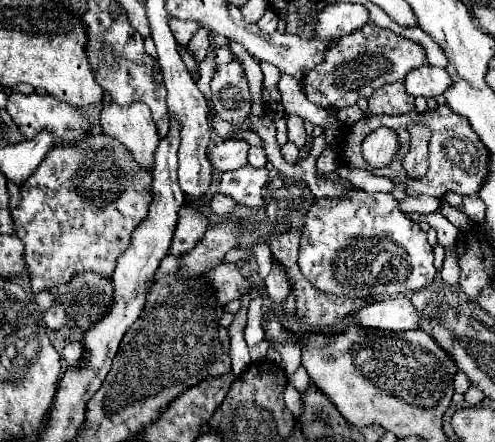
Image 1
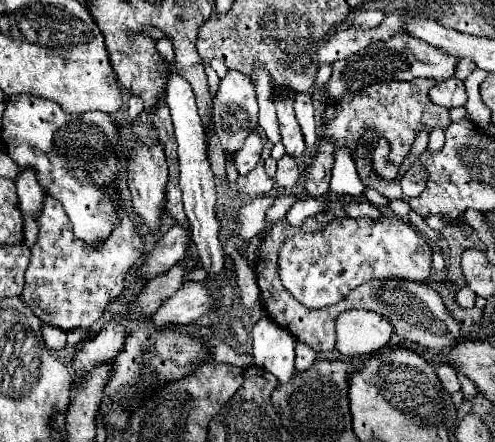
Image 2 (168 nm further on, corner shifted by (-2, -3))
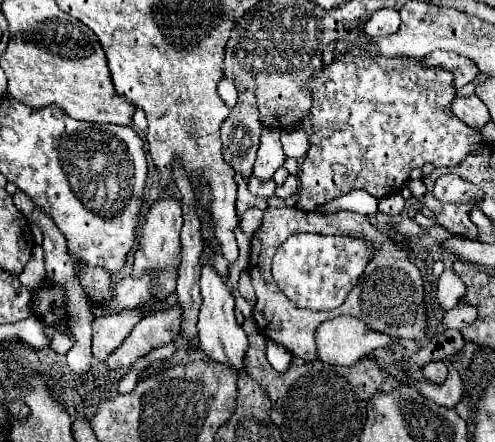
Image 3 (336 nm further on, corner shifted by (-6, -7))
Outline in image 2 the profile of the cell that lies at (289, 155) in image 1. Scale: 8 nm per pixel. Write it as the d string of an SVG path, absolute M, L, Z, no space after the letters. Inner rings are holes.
M285 154L279 162L277 162L277 174L275 174L275 182L281 188L295 188L299 180L299 168L295 164L295 160Z

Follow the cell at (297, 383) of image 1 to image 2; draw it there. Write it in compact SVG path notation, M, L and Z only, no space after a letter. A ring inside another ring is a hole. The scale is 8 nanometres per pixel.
M297 344L295 348L295 368L297 370L307 370L315 360L315 350L309 348L307 344Z

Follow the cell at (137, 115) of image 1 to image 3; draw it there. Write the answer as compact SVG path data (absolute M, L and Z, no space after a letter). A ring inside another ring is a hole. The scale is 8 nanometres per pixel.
M163 194L161 198L157 198L147 214L145 214L145 222L141 224L141 232L139 232L139 248L135 252L135 264L133 264L133 274L141 276L145 270L157 268L161 270L159 278L153 282L151 292L155 298L165 300L177 284L177 264L179 264L179 252L181 252L181 244L179 244L179 232L181 232L181 206L179 200L173 194Z

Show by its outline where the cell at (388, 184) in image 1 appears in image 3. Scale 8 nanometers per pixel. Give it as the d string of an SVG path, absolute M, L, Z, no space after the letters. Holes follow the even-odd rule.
M397 192L393 196L385 196L383 200L379 200L379 212L385 212L389 216L401 214L403 206L405 206L405 198L401 196L401 192Z

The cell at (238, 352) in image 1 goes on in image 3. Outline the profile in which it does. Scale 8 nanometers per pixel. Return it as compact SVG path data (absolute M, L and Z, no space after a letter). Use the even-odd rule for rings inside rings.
M351 190L343 196L337 196L333 198L331 202L325 202L321 206L317 206L317 210L321 214L335 214L335 212L341 212L341 210L349 210L349 212L359 212L359 214L375 214L377 212L377 198L375 196L369 196L367 192L363 190Z

